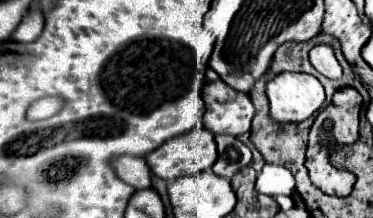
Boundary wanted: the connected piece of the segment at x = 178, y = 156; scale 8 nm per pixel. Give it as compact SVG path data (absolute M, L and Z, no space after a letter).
M195 127L193 131L165 141L157 151L145 157L153 175L173 181L183 175L195 175L209 169L217 159L217 145L213 133L205 127Z

